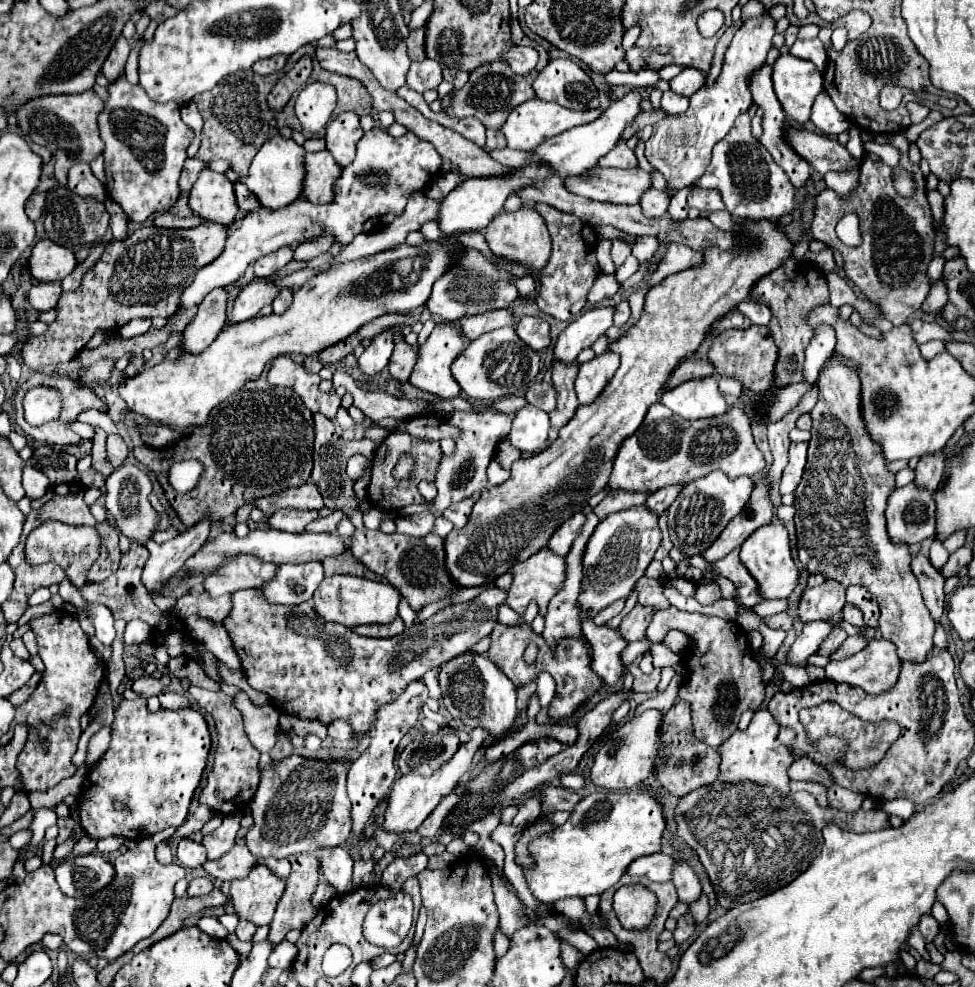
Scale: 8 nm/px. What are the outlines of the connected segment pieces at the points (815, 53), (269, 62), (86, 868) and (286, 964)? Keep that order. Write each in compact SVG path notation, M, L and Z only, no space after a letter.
M814 38L814 40L796 40L796 44L790 48L790 54L814 62L816 68L818 68L820 72L824 72L826 52L824 52L824 46L822 46L820 38Z
M280 54L280 56L276 56L276 58L258 60L258 62L252 66L252 70L254 70L256 74L276 74L276 72L280 72L280 70L286 66L286 62L288 62L288 58Z
M86 854L62 860L56 868L56 882L66 896L88 896L114 880L114 868L100 854Z
M282 940L282 942L272 950L272 954L270 954L270 958L268 958L268 964L270 964L270 968L280 968L280 970L290 968L292 962L294 962L294 958L296 958L296 954L298 954L296 944L294 944L294 942L288 942L288 940Z

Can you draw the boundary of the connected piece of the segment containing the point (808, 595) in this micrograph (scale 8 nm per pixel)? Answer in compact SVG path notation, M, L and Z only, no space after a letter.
M826 580L822 586L808 588L800 600L798 618L802 622L838 618L846 604L844 596L846 596L846 588L834 580Z

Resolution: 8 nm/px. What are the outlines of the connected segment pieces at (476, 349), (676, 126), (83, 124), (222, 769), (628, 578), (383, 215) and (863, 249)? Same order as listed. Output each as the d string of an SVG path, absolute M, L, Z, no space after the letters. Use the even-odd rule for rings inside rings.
M498 328L472 340L452 364L452 376L470 398L494 400L512 394L524 394L538 374L538 352L526 346L514 328Z
M764 12L758 18L746 20L726 50L718 82L698 90L690 98L690 106L684 114L666 116L658 124L654 124L652 136L646 140L646 158L658 172L666 176L668 196L674 196L680 188L694 184L704 174L718 138L724 138L734 120L752 106L748 90L748 74L758 70L766 62L766 54L772 48L774 32L776 32L776 20L768 12Z
M86 90L82 94L50 94L50 96L38 96L30 102L24 102L16 110L18 126L22 132L30 132L28 136L32 142L46 146L52 156L56 158L56 180L66 186L66 176L72 164L76 162L90 162L98 154L102 154L104 146L98 134L96 118L102 110L104 102L94 94L94 90Z
M190 686L188 690L190 698L216 720L216 730L218 730L218 750L214 756L214 768L208 776L208 784L200 794L200 804L210 806L218 814L232 814L232 812L242 812L244 806L250 804L256 788L258 788L258 758L260 752L252 746L244 732L242 724L242 714L236 710L234 702L230 696L226 696L222 690L204 690Z
M644 506L614 512L606 520L602 520L592 532L582 554L584 586L578 596L578 606L582 606L580 620L594 620L596 614L612 602L628 598L638 578L644 576L648 564L652 562L654 552L660 546L660 540L662 532L658 528L658 516L646 510Z
M374 126L372 130L364 132L356 144L354 162L342 168L342 174L334 184L334 202L318 206L298 198L298 202L278 210L266 210L260 206L258 210L248 212L242 220L230 224L224 252L210 262L210 266L198 270L194 282L182 294L180 308L196 306L214 288L234 284L254 258L276 252L280 246L318 240L322 234L330 234L334 242L344 246L352 242L356 234L380 230L380 226L390 224L404 212L410 194L414 190L424 190L424 186L440 172L440 166L442 156L434 150L434 146L430 146L430 142L412 132L406 132L402 138L394 138L386 134L386 130Z
M902 132L890 134L889 142L902 152L902 166L914 174L918 182L918 194L912 198L900 198L892 184L892 168L882 160L874 162L868 159L865 154L859 167L858 190L852 194L854 198L840 200L828 188L818 194L812 220L812 236L840 254L842 270L848 280L854 282L854 286L858 286L868 300L878 302L884 316L894 326L900 326L912 312L920 310L930 292L926 268L932 262L934 254L934 222L926 198L926 178L922 176L920 166L912 164L908 157L910 142ZM848 212L856 212L860 216L864 242L856 248L844 246L834 232L836 222Z

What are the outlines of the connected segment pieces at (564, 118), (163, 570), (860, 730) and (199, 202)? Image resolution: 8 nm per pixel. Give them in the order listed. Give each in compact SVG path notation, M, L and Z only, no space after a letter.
M530 100L530 102L524 102L522 106L516 106L506 122L502 124L502 132L506 136L506 146L512 148L512 150L532 150L534 146L538 146L542 140L550 138L550 136L556 136L560 132L566 132L574 126L582 126L582 124L588 124L592 120L596 120L598 116L602 114L602 108L596 108L596 110L586 110L586 112L574 112L574 110L568 110L568 108L562 108L558 104L552 104L552 102L544 102L544 100Z
M202 518L192 528L184 530L182 534L178 534L176 538L168 540L164 544L156 544L152 538L146 542L146 548L150 550L150 558L148 558L146 566L144 566L142 582L150 590L154 602L156 602L156 606L160 610L170 612L174 608L176 600L174 598L156 596L154 590L160 588L184 564L186 558L190 558L192 554L196 554L202 548L202 544L210 536L210 528L212 528L212 520L210 518Z
M822 702L818 706L800 710L800 722L804 724L808 736L826 736L826 734L842 734L844 738L848 738L850 742L850 750L846 754L846 764L850 768L870 768L874 766L884 754L886 750L892 746L892 742L898 738L900 734L900 726L896 722L880 722L880 724L870 724L864 720L858 720L854 714L842 710L842 706L838 706L836 702Z
M208 166L200 172L188 196L190 210L204 222L230 224L238 214L234 186L224 174L212 172Z

